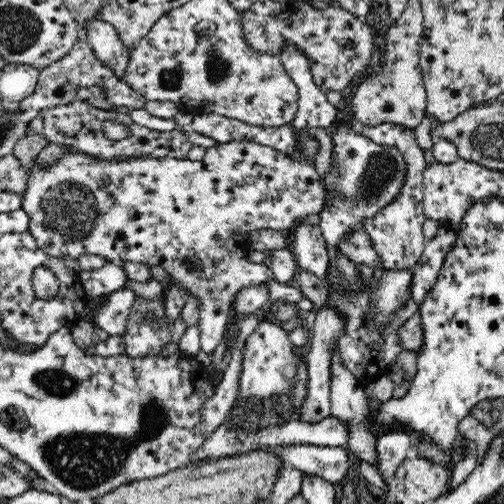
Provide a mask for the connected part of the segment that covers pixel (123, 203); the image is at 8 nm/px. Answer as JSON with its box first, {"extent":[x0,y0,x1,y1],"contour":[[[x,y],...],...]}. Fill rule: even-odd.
{"extent":[21,138,325,357],"contour":[[[310,138],[309,142],[305,145],[305,152],[309,158],[306,162],[293,162],[288,159],[288,156],[282,152],[271,148],[270,146],[263,146],[258,142],[253,142],[252,139],[236,139],[230,142],[216,143],[207,149],[206,154],[202,160],[189,160],[189,159],[137,159],[130,161],[112,161],[103,162],[98,159],[86,157],[86,155],[68,155],[62,157],[55,165],[52,165],[47,171],[42,171],[38,168],[33,170],[28,182],[28,190],[21,199],[22,208],[24,212],[28,213],[30,217],[30,228],[28,231],[36,237],[36,243],[40,249],[44,250],[47,255],[51,257],[64,257],[78,258],[81,254],[90,253],[95,255],[104,255],[109,262],[121,262],[122,260],[135,260],[150,266],[151,264],[161,264],[170,274],[171,282],[180,283],[184,285],[190,295],[196,295],[202,299],[202,306],[200,306],[200,320],[198,325],[202,329],[200,334],[201,350],[206,352],[210,357],[220,342],[224,340],[224,334],[227,330],[227,318],[229,317],[229,306],[232,298],[236,292],[240,292],[243,288],[248,286],[258,286],[261,282],[273,280],[273,272],[270,267],[264,264],[254,264],[247,259],[248,234],[256,230],[274,229],[284,230],[290,228],[294,222],[302,220],[307,214],[318,213],[323,207],[325,201],[325,190],[323,181],[320,174],[315,169],[314,161],[317,159],[318,154],[318,141],[315,138]]]}

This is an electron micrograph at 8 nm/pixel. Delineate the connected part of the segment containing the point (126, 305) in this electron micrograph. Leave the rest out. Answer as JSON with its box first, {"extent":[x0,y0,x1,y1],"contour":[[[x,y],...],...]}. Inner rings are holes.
{"extent":[91,288,136,335],"contour":[[[122,288],[98,297],[101,301],[91,308],[92,323],[109,335],[122,335],[136,295],[132,290]]]}

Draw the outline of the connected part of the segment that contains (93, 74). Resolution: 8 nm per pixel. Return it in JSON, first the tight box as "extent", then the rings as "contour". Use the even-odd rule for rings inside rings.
{"extent":[14,28,112,112],"contour":[[[84,28],[80,30],[78,43],[66,54],[62,60],[53,62],[49,67],[41,70],[38,85],[33,94],[24,98],[14,107],[19,112],[42,112],[42,110],[50,110],[55,106],[66,106],[77,98],[79,89],[91,90],[95,89],[98,84],[104,86],[106,81],[111,77],[112,70],[104,66],[100,60],[94,55],[92,47],[86,41],[86,33]]]}

